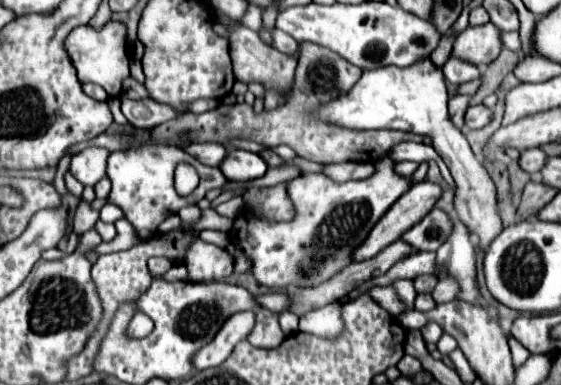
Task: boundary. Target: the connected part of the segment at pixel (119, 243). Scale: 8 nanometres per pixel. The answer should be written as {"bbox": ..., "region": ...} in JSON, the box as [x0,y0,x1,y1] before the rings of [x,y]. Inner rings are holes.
{"bbox":[94,218,140,254],"region":[[[126,218],[118,220],[118,222],[115,223],[115,227],[116,230],[118,230],[118,236],[116,236],[112,242],[102,242],[102,244],[98,244],[98,246],[94,248],[96,254],[126,250],[126,248],[130,248],[132,244],[138,244],[138,242],[140,242],[138,236],[136,236],[136,232],[134,232],[134,228],[132,228],[132,224],[130,224]]]}

